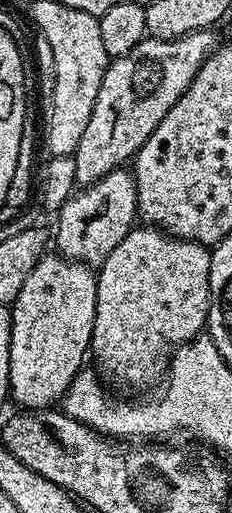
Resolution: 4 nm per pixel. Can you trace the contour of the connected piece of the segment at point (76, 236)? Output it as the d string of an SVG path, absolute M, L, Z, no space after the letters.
M116 168L91 186L73 192L60 207L56 213L55 248L73 262L99 267L135 226L138 210L135 176L125 168Z

